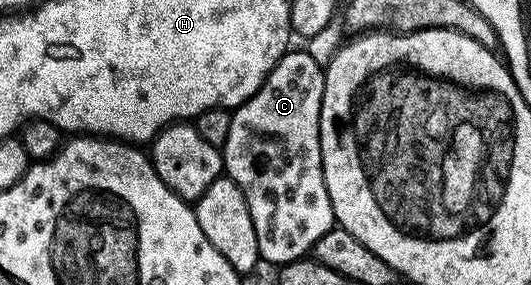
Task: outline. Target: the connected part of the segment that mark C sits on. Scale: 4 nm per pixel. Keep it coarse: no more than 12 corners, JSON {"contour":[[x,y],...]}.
{"contour":[[287,51],[231,112],[221,168],[273,267],[336,225],[326,75]]}

